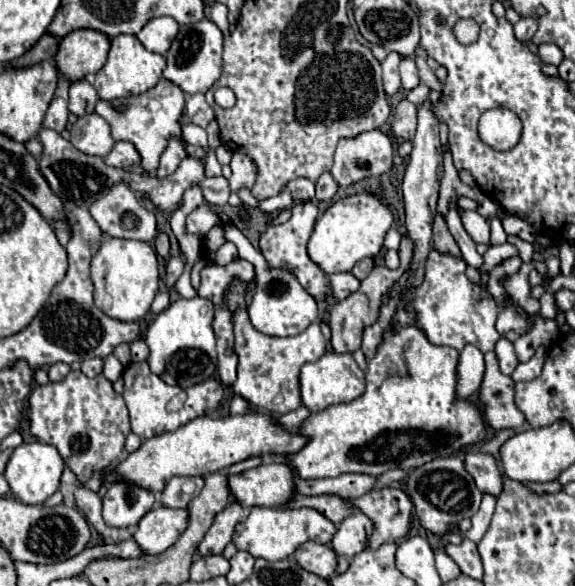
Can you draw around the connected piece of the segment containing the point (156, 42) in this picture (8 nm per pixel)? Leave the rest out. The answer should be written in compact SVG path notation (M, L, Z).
M156 17L152 21L148 21L142 31L136 35L140 39L140 43L154 53L166 55L168 47L172 45L172 39L178 33L178 23L172 17Z

